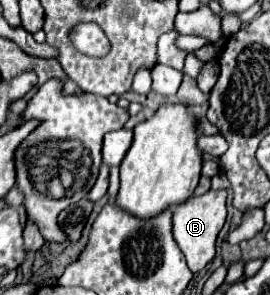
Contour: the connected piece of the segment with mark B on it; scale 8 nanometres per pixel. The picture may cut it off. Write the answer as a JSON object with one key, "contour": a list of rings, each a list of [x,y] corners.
{"contour":[[[221,189],[221,191],[207,191],[201,197],[189,197],[181,205],[173,207],[173,237],[193,273],[201,271],[215,257],[215,239],[221,227],[225,225],[227,217],[225,201],[227,201],[227,191]]]}

